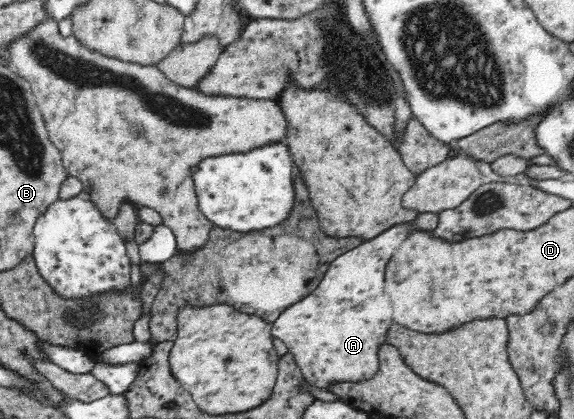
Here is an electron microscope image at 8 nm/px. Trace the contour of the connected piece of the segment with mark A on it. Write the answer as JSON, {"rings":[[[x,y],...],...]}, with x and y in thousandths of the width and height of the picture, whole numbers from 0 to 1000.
{"rings":[[[713,537],[686,542],[666,566],[631,578],[624,594],[589,613],[575,632],[575,647],[570,647],[557,685],[519,728],[498,737],[474,776],[476,807],[491,814],[502,828],[503,845],[528,895],[528,909],[540,919],[544,931],[557,940],[578,940],[591,919],[641,916],[652,912],[662,895],[666,828],[674,823],[679,785],[686,776],[686,742],[679,723],[672,723],[676,709],[669,695],[669,675],[672,675],[669,652],[686,609],[686,597],[707,575],[709,554],[713,554]]]}

